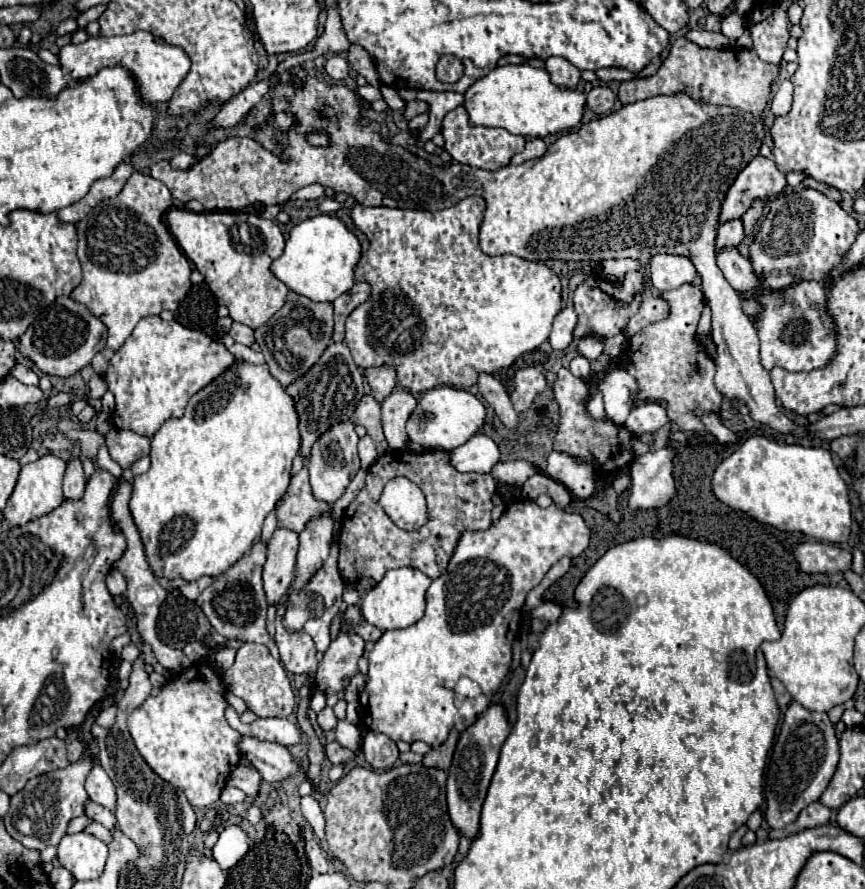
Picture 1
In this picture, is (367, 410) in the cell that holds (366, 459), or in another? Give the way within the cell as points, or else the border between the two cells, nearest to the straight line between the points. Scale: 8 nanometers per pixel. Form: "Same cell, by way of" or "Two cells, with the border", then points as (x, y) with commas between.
Two cells, with the border (367, 434), (372, 438), (372, 441), (375, 443), (377, 454), (379, 456)

